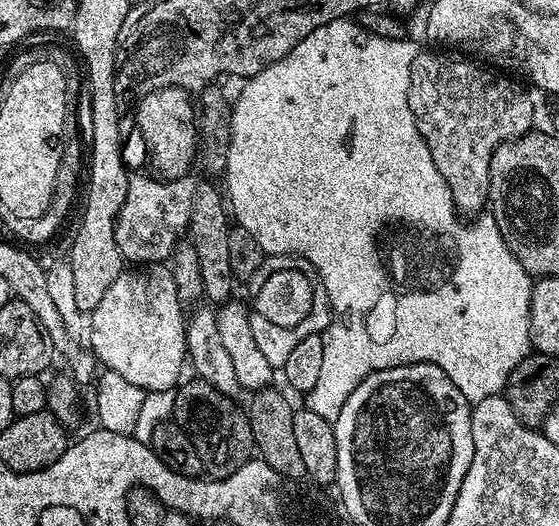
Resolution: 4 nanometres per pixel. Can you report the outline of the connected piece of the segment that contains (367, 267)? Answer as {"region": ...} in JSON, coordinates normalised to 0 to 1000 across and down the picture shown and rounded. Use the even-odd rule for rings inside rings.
{"region":[[[631,34],[603,36],[551,63],[551,70],[537,78],[537,86],[524,89],[501,116],[479,124],[479,131],[445,144],[435,156],[440,160],[435,162],[426,190],[417,190],[415,196],[401,371],[408,380],[417,422],[458,451],[458,466],[465,466],[470,487],[530,485],[553,496],[565,511],[583,555],[597,557],[605,565],[605,580],[612,580],[615,587],[619,606],[612,629],[597,629],[590,675],[581,679],[580,694],[572,700],[565,740],[546,753],[546,772],[553,781],[592,800],[608,793],[608,778],[615,778],[615,762],[630,755],[630,740],[637,740],[637,732],[651,724],[651,717],[674,705],[732,690],[771,690],[794,702],[809,732],[816,732],[816,740],[823,740],[823,747],[830,747],[834,760],[846,770],[882,751],[898,751],[916,702],[923,702],[923,694],[930,694],[930,686],[937,686],[937,679],[952,667],[952,525],[941,517],[937,504],[930,504],[930,496],[923,496],[923,489],[916,489],[916,473],[909,473],[882,409],[862,405],[843,414],[841,432],[825,424],[828,418],[809,382],[805,354],[794,344],[794,337],[787,337],[787,321],[780,321],[780,306],[773,302],[766,276],[755,266],[748,232],[733,205],[735,124],[750,101],[750,91],[733,74],[691,76],[655,59]]]}

